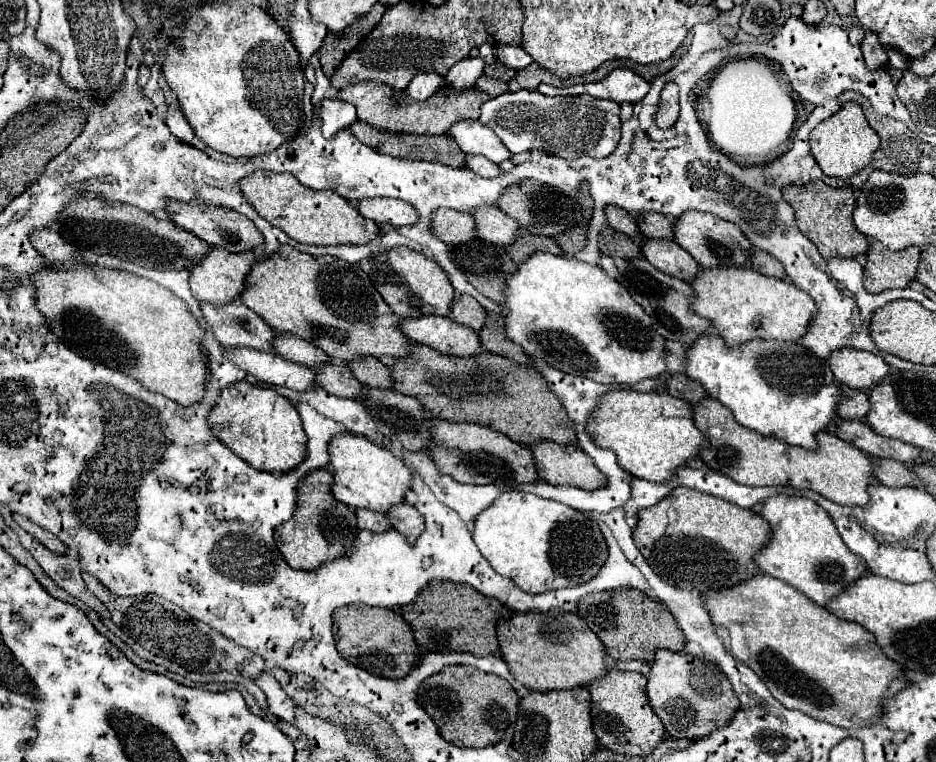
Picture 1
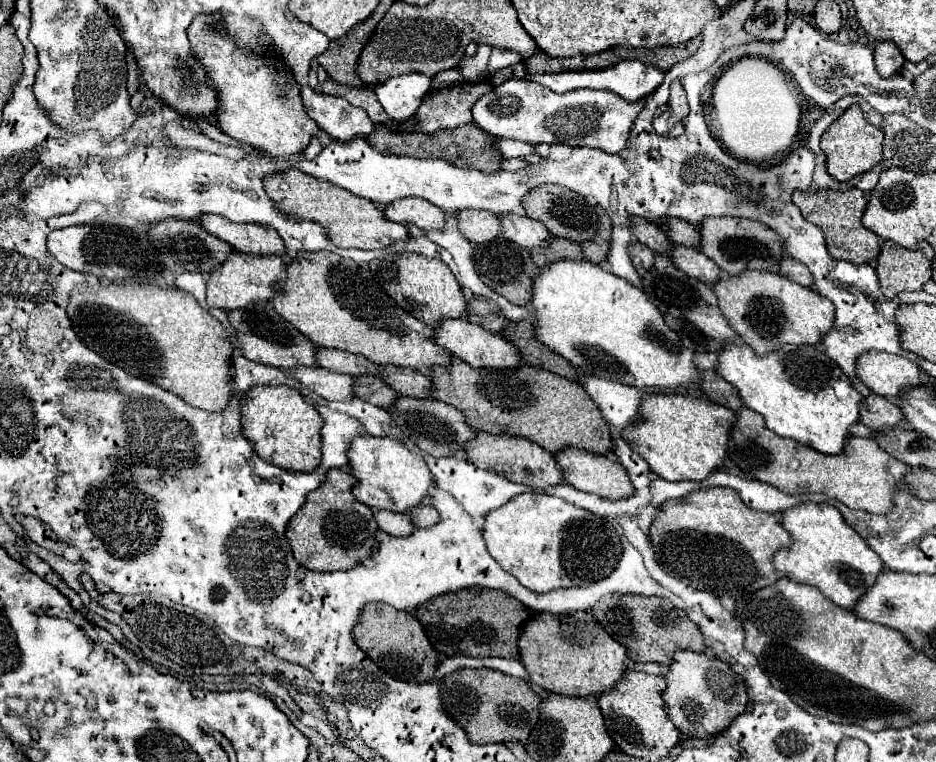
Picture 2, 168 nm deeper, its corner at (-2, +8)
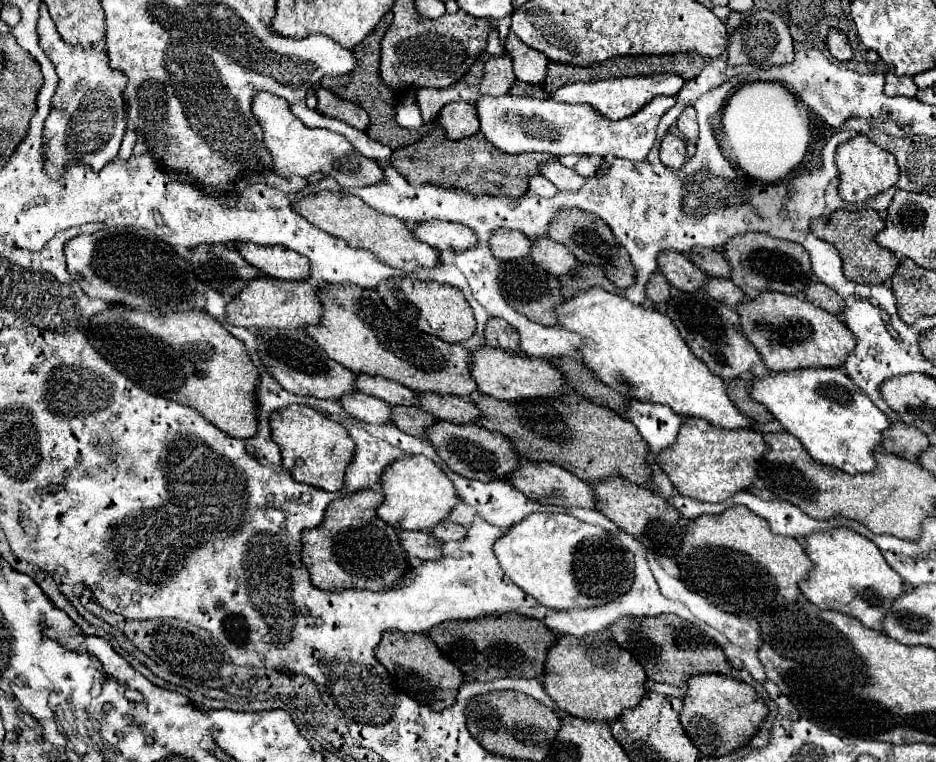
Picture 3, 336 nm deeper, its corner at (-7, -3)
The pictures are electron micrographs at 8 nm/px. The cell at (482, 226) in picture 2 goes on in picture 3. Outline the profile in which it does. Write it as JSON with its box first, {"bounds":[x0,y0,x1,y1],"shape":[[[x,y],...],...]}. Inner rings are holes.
{"bounds":[490,229,532,261],"shape":[[[498,229],[496,235],[490,237],[490,249],[500,261],[516,261],[530,255],[532,241],[520,231]]]}

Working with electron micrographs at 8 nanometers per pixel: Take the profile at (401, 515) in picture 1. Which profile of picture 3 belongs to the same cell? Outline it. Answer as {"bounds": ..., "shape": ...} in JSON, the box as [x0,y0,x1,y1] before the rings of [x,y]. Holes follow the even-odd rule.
{"bounds":[432,521,466,543],"shape":[[[442,521],[440,525],[436,525],[432,529],[432,535],[436,535],[438,541],[446,543],[446,541],[460,541],[466,535],[466,527],[464,525],[456,525],[452,521]]]}

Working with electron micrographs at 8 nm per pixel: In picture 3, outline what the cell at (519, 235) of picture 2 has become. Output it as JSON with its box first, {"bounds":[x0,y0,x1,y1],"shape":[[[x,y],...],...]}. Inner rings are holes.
{"bounds":[532,239,580,277],"shape":[[[532,239],[534,247],[532,247],[532,259],[536,265],[540,265],[542,269],[546,269],[548,273],[552,273],[554,277],[562,277],[572,273],[580,261],[560,243],[552,241],[552,239]]]}

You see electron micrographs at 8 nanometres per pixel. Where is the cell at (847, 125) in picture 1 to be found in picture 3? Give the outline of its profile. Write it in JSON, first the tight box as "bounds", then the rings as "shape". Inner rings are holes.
{"bounds":[836,135,898,203],"shape":[[[856,135],[848,143],[840,145],[836,151],[836,163],[838,163],[838,171],[840,171],[838,193],[848,203],[868,201],[868,199],[880,195],[882,191],[890,189],[898,181],[898,165],[896,165],[894,155],[880,149],[864,135]]]}

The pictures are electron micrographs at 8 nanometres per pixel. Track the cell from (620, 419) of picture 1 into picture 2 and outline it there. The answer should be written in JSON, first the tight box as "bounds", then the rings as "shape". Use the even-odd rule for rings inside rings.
{"bounds":[621,394,735,480],"shape":[[[651,394],[647,400],[643,400],[643,420],[639,424],[631,424],[631,428],[623,428],[621,436],[627,438],[627,444],[643,456],[643,460],[649,462],[649,468],[665,478],[665,480],[703,480],[709,472],[713,472],[725,458],[727,452],[727,438],[729,438],[729,428],[735,422],[735,416],[729,408],[719,406],[715,402],[709,402],[705,398],[691,398],[683,394]]]}

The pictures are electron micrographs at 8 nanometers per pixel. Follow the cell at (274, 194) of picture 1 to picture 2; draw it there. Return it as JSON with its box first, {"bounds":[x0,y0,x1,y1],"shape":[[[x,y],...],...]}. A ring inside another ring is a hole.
{"bounds":[263,168,409,250],"shape":[[[291,168],[287,172],[267,174],[263,180],[265,180],[263,182],[265,192],[277,204],[279,212],[297,220],[311,220],[327,228],[327,236],[331,236],[331,242],[339,248],[373,250],[373,248],[385,248],[395,240],[409,238],[407,228],[403,224],[387,220],[371,200],[359,198],[331,182],[321,182],[301,170]]]}

